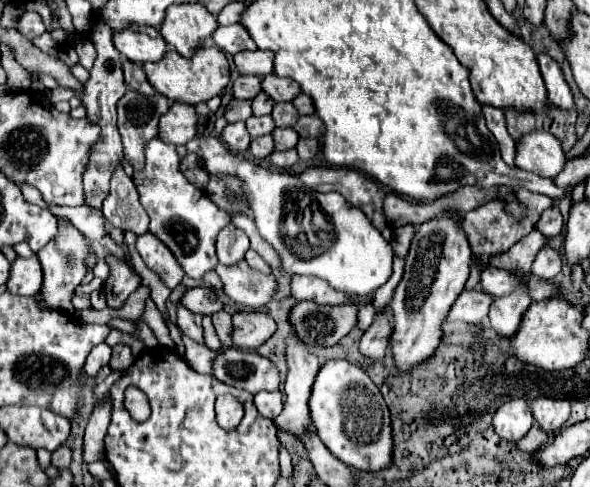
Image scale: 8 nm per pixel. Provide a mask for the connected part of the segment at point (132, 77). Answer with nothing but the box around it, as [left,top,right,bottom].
[123,59,155,95]

